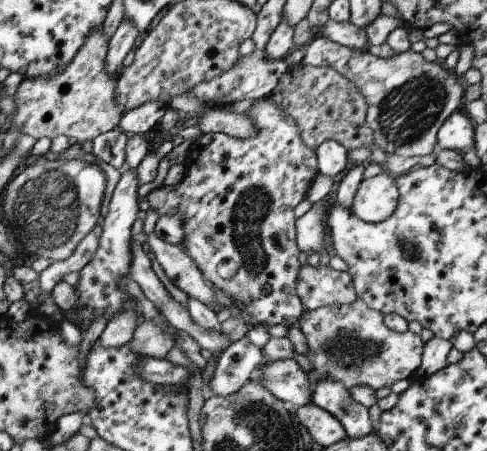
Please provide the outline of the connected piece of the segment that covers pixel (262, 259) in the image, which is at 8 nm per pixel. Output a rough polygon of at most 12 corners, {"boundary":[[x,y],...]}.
{"boundary":[[270,98],[145,193],[251,324],[291,327],[319,170]]}

